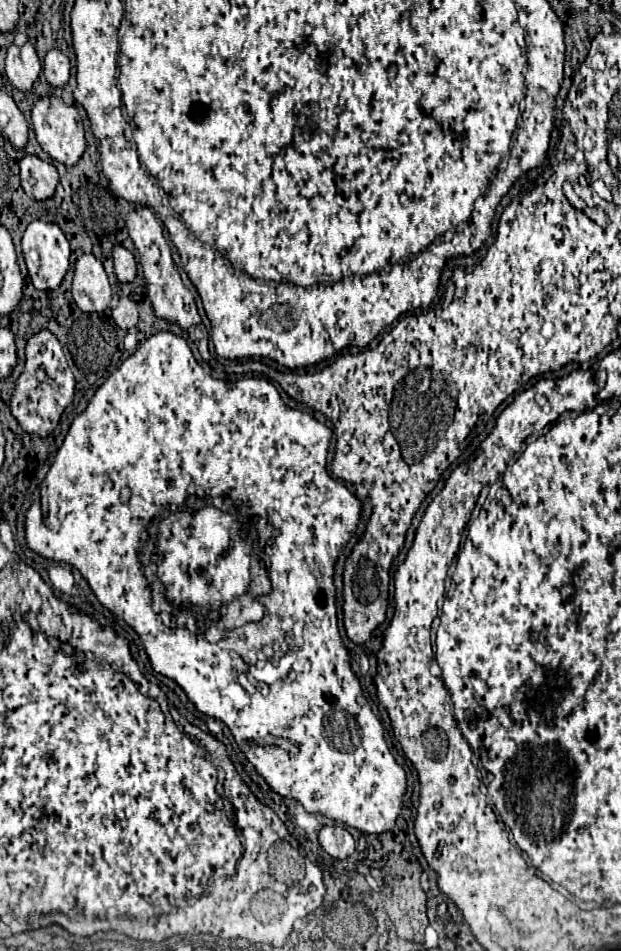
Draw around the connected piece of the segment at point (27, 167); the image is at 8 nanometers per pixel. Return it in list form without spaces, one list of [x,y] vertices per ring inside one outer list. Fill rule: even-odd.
[[[27,154],[19,160],[19,168],[21,168],[21,186],[29,198],[47,200],[55,194],[59,176],[57,168],[51,162],[45,162],[35,154]]]

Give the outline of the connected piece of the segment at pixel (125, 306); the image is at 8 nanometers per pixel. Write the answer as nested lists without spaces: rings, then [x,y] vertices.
[[[127,296],[119,298],[117,306],[113,308],[113,320],[117,322],[117,326],[123,330],[133,328],[137,324],[137,318],[139,318],[137,316],[137,304]]]

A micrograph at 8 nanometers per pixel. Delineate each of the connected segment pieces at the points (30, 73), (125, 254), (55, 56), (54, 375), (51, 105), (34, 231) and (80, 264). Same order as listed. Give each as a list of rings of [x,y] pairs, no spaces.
[[[25,42],[23,46],[11,44],[5,58],[5,74],[9,82],[19,90],[29,90],[41,72],[39,56],[33,44]]]
[[[113,246],[113,264],[115,264],[115,276],[119,282],[133,282],[135,280],[135,258],[133,254],[123,246]]]
[[[53,48],[45,54],[43,74],[53,88],[63,88],[69,82],[69,70],[69,58],[59,48]]]
[[[41,330],[27,340],[25,356],[25,368],[11,396],[11,414],[17,418],[27,434],[37,434],[45,438],[59,424],[63,410],[71,404],[75,394],[75,378],[67,366],[59,340],[49,330]]]
[[[55,94],[39,96],[33,104],[33,110],[31,110],[31,122],[33,122],[37,142],[53,160],[71,166],[81,158],[81,154],[85,150],[85,132],[83,132],[81,116],[77,114],[77,110],[73,106],[65,104]]]
[[[33,220],[23,238],[23,256],[29,278],[39,290],[55,290],[69,270],[69,242],[61,228],[51,222]]]
[[[81,254],[73,272],[73,300],[83,312],[103,312],[111,302],[111,284],[101,260]]]

